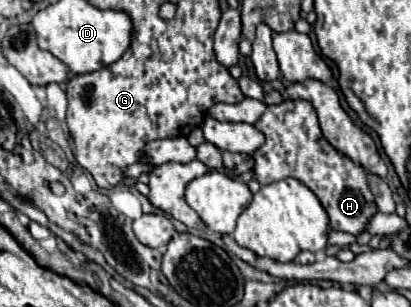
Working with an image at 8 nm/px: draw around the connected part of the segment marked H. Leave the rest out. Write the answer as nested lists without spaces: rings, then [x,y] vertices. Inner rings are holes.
[[[297,99],[269,105],[255,127],[265,135],[265,143],[251,155],[255,161],[253,173],[261,185],[295,177],[317,195],[329,215],[331,229],[347,231],[351,235],[365,231],[365,223],[377,211],[367,185],[367,171],[329,145],[319,129],[317,113],[309,101]]]

